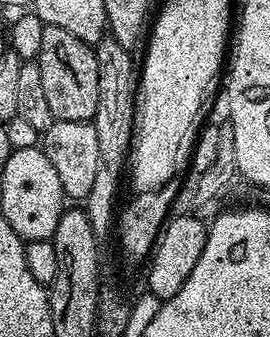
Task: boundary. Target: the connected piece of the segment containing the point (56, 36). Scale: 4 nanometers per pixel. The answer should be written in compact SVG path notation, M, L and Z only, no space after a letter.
M47 24L35 62L39 66L39 74L43 74L43 91L51 105L54 120L92 121L99 102L99 66L97 53L91 45L60 26Z

